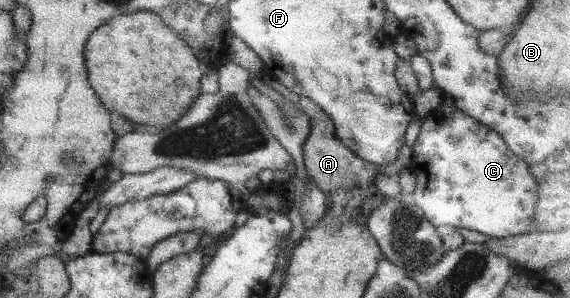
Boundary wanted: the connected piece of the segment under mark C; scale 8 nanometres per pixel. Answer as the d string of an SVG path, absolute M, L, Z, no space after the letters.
M440 105L421 120L411 147L415 162L413 204L434 227L439 230L467 228L493 239L533 232L530 218L534 213L538 185L527 172L525 162L507 148L496 132L455 107Z

